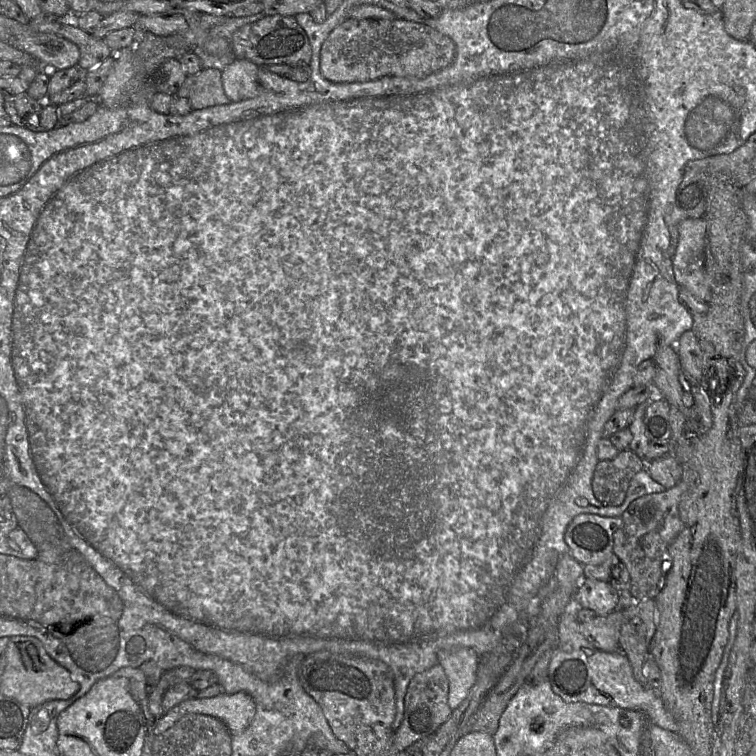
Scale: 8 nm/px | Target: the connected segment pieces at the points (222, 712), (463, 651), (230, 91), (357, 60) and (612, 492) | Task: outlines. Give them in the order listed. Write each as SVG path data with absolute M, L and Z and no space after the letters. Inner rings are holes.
M246 692L188 699L161 716L154 726L153 735L162 734L187 714L215 717L226 725L231 735L238 735L251 724L255 713L255 702Z
M467 647L441 649L437 656L449 681L448 704L453 710L462 703L475 684L480 657Z
M234 59L222 70L222 84L231 102L255 97L259 93L259 66L246 59Z
M346 19L324 41L320 69L331 82L365 82L384 76L423 77L445 68L453 59L454 43L446 35L423 22L402 19Z
M630 449L620 451L613 459L599 461L592 478L595 497L605 504L622 504L631 479L643 469L647 469L647 460Z

